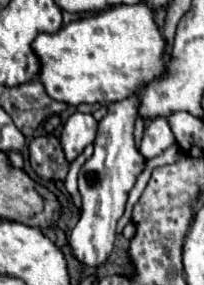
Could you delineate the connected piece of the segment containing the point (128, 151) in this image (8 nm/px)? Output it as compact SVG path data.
M137 95L123 101L111 103L109 113L99 121L97 135L93 141L93 155L83 163L79 171L79 193L81 193L81 217L69 235L69 247L73 257L87 267L101 267L107 263L113 243L117 221L123 215L127 195L135 185L137 175L143 171L145 159L135 149L133 125L137 119Z

